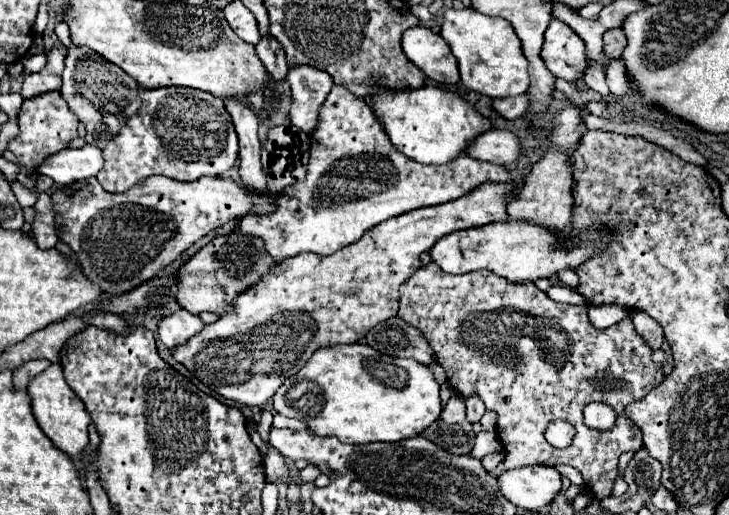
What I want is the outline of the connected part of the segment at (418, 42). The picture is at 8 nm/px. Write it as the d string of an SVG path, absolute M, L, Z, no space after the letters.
M417 25L405 31L401 37L401 47L407 59L417 65L429 79L445 85L459 81L457 61L449 51L449 45L431 29Z

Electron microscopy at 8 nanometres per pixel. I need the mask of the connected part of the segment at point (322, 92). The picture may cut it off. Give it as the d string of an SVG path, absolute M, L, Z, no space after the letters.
M291 67L287 73L291 85L291 123L305 133L311 133L317 123L317 111L333 87L327 71L317 67Z

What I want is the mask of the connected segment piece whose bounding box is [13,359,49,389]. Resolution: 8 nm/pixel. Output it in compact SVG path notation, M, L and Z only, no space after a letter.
M37 359L37 361L29 361L29 363L23 363L21 369L15 369L13 371L13 387L15 389L27 389L29 381L39 375L43 369L49 367L49 361L45 359Z

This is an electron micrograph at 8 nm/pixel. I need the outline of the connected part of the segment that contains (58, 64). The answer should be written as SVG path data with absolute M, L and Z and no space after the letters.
M57 41L53 45L53 49L47 53L47 65L39 73L25 75L23 87L21 87L21 95L25 99L29 99L29 97L35 97L35 95L59 89L61 87L63 63L65 63L67 53L69 53L69 47L63 45L61 41Z

